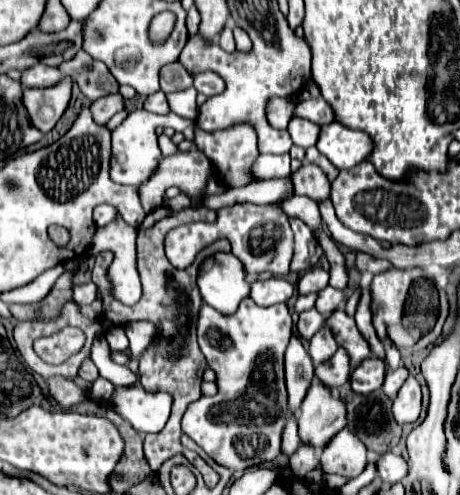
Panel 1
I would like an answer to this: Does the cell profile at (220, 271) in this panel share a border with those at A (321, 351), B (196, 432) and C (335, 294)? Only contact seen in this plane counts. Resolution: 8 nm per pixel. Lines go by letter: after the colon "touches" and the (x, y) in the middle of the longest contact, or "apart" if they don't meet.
A: apart
B: touches (221, 311)
C: apart

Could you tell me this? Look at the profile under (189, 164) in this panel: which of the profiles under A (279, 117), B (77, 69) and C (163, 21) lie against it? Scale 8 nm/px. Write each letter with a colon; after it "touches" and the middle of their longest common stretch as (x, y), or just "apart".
A: apart
B: apart
C: apart

